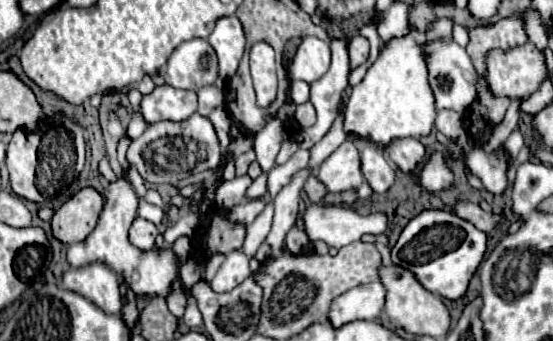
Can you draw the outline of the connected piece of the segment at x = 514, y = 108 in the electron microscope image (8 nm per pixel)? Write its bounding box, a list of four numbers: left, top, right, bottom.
[483,98,521,152]

